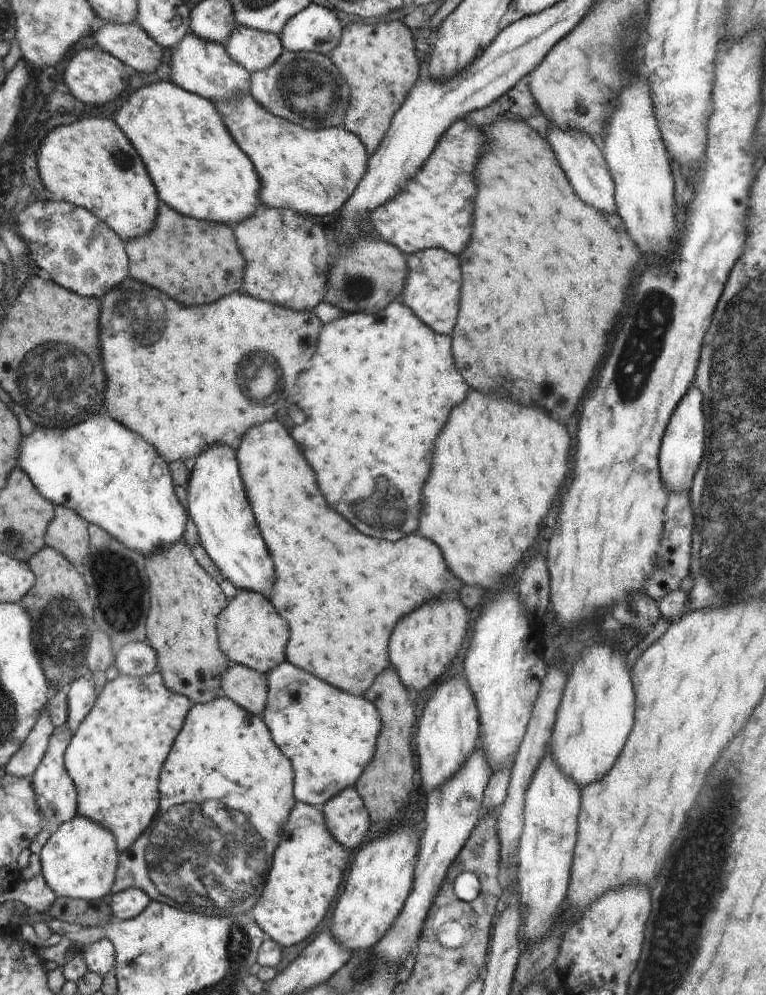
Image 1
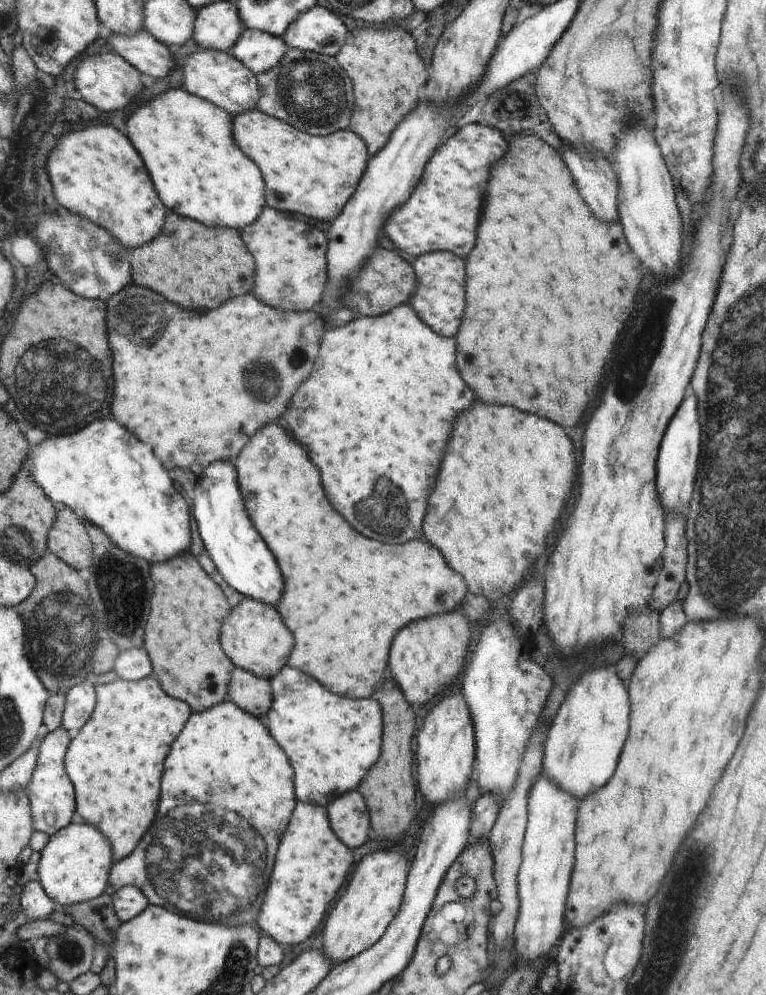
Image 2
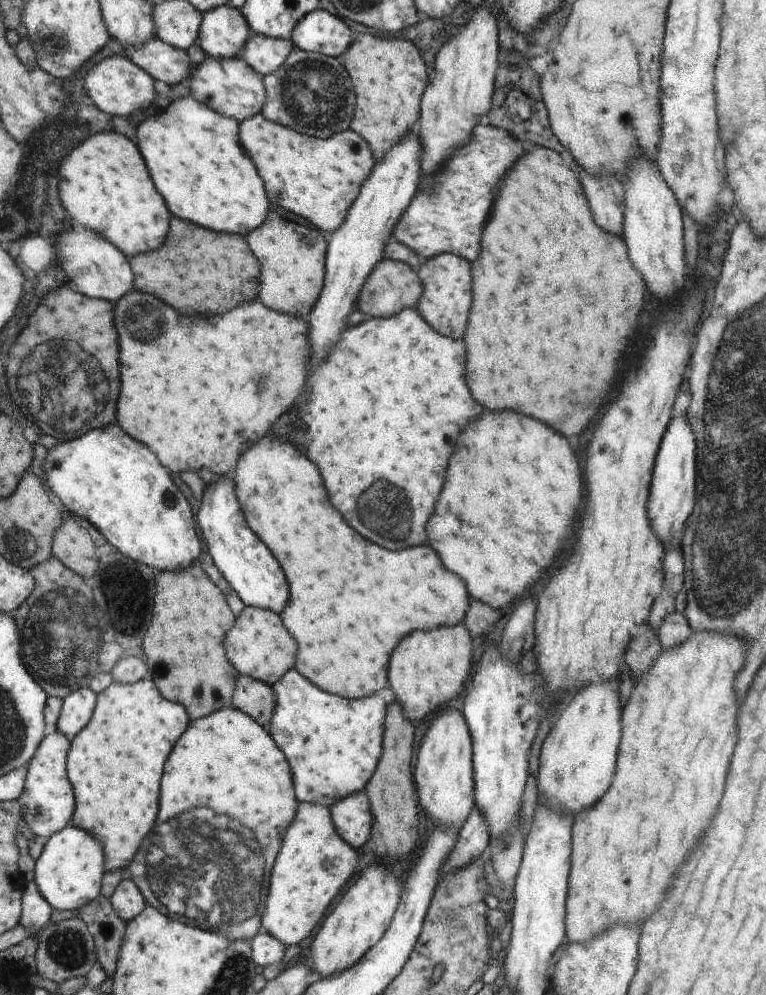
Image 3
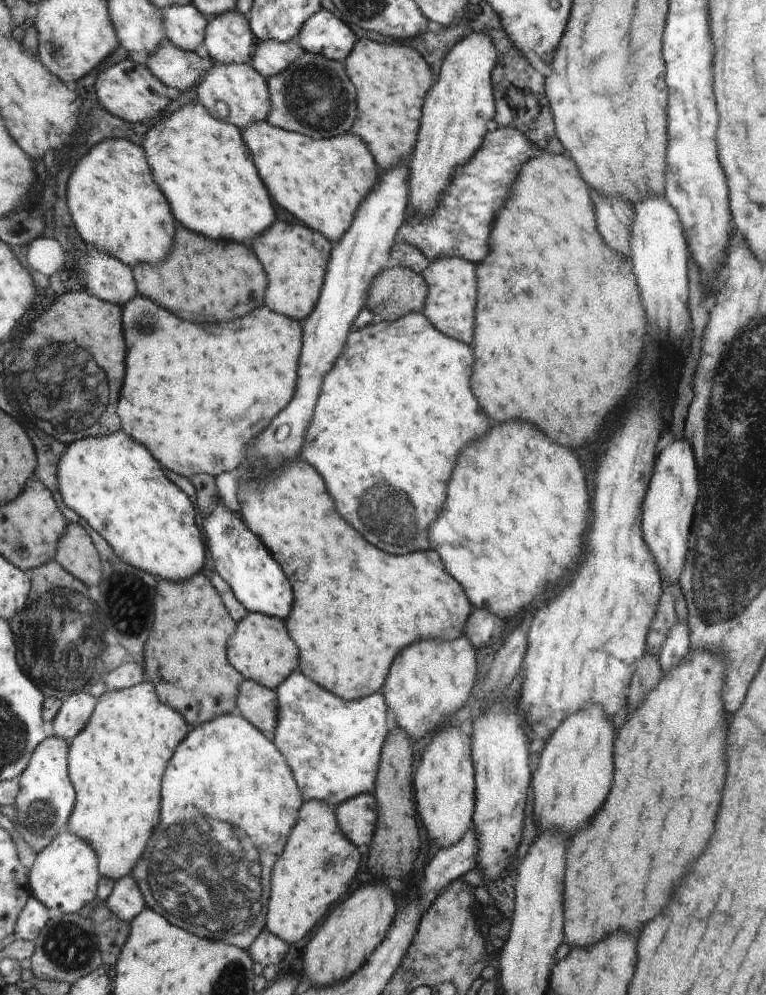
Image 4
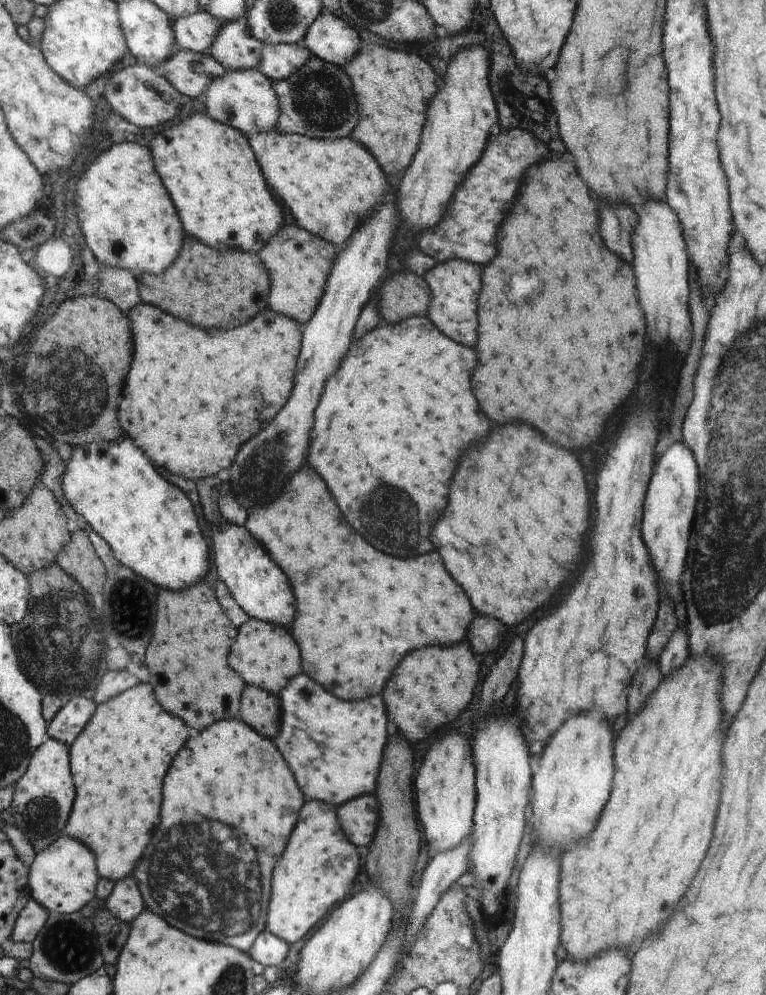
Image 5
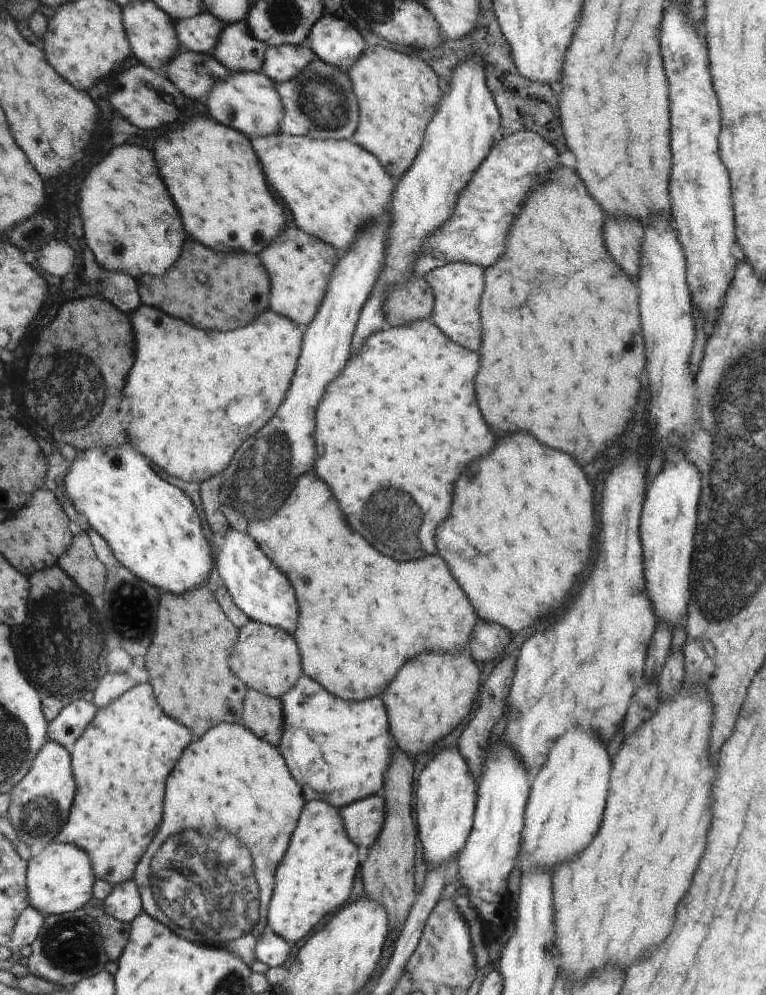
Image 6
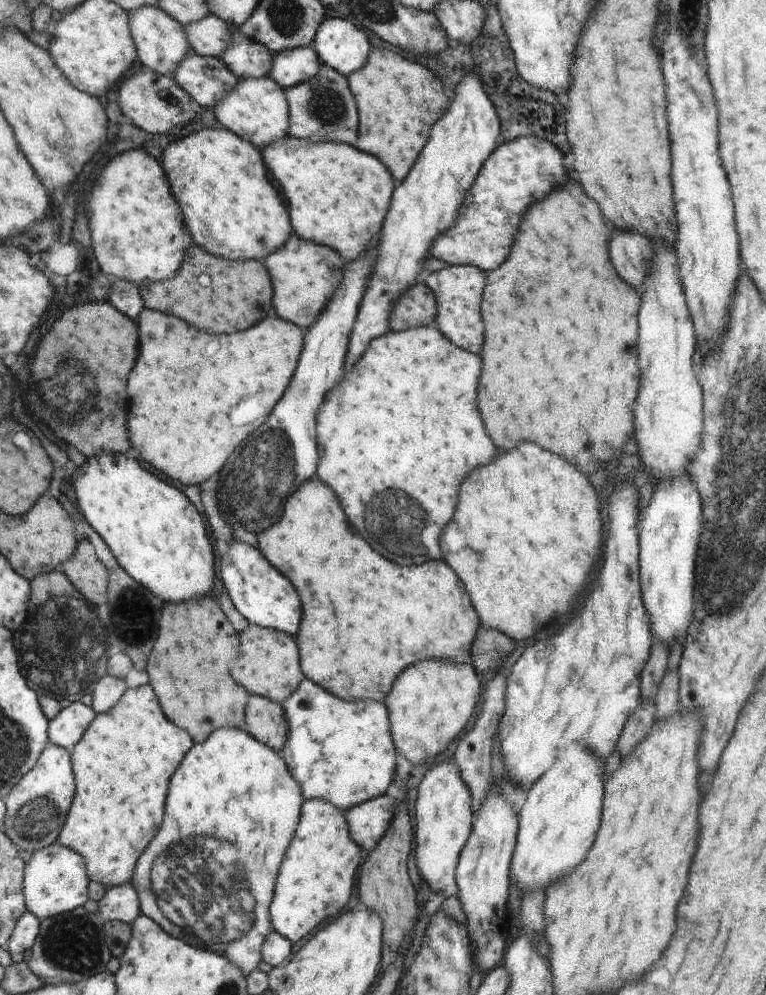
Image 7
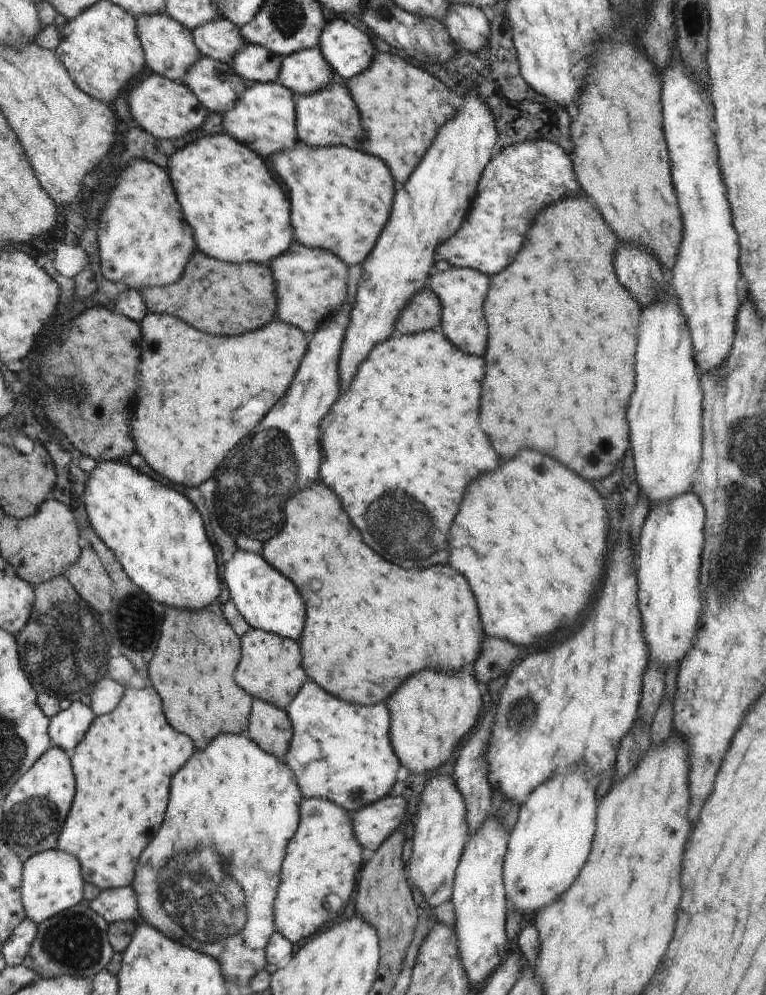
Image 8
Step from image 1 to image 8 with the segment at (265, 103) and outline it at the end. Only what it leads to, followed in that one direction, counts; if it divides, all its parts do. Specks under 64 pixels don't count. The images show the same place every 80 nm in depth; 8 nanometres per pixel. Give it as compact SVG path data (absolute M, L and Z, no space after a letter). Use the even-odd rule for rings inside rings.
M333 72L330 85L311 94L296 96L297 139L309 146L343 145L351 150L358 150L362 142L362 126L360 114L352 100L348 84L341 75Z

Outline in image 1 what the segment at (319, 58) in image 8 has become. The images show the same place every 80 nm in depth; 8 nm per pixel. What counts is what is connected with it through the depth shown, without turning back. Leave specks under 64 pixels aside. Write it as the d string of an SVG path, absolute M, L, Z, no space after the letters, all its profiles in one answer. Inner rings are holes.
M244 25L237 26L225 49L234 62L251 74L274 65L285 51L279 35Z

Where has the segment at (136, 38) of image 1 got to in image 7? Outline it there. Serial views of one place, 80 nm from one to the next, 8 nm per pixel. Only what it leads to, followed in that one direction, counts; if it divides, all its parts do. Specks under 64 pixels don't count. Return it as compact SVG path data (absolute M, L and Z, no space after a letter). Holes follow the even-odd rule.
M191 52L186 56L185 60L180 64L175 73L174 80L204 109L208 106L214 108L227 93L229 93L238 83L237 76L225 65L225 62L218 57L207 57Z

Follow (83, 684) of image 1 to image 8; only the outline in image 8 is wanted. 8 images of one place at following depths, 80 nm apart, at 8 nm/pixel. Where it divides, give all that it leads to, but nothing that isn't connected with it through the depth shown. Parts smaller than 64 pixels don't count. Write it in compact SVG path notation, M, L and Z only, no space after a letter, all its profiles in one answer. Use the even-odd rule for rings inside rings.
M81 701L64 704L60 712L50 720L49 734L54 747L61 747L73 756L94 718L94 712Z

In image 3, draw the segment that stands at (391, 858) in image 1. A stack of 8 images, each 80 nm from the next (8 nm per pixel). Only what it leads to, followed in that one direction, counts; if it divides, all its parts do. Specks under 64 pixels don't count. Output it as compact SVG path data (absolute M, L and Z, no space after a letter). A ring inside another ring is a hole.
M376 862L350 886L336 908L326 915L316 938L312 940L306 964L309 964L314 973L327 979L338 972L350 969L358 961L362 961L368 951L380 942L388 932L400 904L401 893L395 884L398 879L399 874L393 870L393 866Z

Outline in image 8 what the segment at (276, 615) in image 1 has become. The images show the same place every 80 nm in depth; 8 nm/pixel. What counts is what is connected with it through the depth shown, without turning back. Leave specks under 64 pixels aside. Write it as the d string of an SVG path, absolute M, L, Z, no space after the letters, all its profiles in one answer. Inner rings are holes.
M250 627L242 636L242 666L238 666L238 682L242 682L242 686L254 694L254 698L273 703L286 711L286 706L294 701L308 680L303 663L298 642Z

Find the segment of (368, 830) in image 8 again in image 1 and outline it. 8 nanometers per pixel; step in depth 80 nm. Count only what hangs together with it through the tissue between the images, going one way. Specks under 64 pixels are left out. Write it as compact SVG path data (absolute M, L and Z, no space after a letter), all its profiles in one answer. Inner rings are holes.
M348 788L330 799L321 808L326 826L343 847L354 850L366 838L370 818L361 795L355 788Z

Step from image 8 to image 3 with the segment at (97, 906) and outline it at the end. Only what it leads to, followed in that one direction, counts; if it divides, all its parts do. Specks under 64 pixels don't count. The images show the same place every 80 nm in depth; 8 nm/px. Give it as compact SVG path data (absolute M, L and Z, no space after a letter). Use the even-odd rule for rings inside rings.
M129 877L120 881L110 898L114 912L124 921L136 918L146 908L147 902L140 889Z

